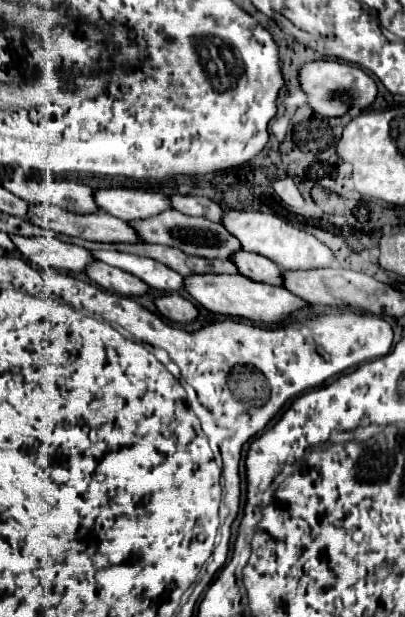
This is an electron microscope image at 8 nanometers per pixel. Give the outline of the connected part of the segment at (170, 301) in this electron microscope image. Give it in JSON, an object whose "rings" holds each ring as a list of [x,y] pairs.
{"rings":[[[179,292],[175,294],[165,294],[165,296],[159,296],[153,300],[153,304],[157,306],[157,310],[173,320],[173,322],[181,322],[181,324],[189,324],[197,318],[197,308],[193,302],[189,302],[187,298],[183,298]]]}

